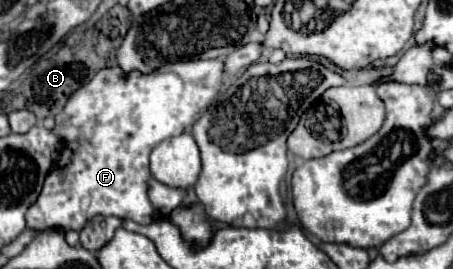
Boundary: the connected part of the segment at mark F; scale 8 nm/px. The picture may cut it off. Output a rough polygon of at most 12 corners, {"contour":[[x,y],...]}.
{"contour":[[223,59],[105,67],[55,115],[27,227],[155,221],[149,153],[215,99]]}

